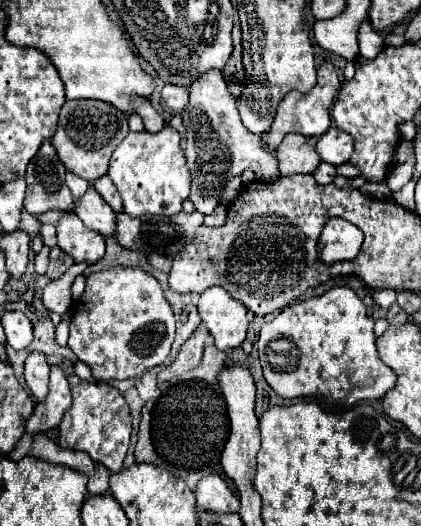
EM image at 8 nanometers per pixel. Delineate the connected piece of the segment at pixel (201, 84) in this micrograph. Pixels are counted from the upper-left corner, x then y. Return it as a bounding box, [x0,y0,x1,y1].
[183,69,281,215]

